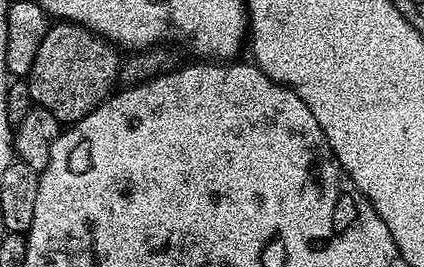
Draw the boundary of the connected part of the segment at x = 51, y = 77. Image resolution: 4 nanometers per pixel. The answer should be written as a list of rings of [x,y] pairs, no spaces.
[[[50,23],[47,34],[43,34],[43,42],[39,42],[35,66],[31,66],[27,77],[34,105],[51,110],[62,125],[77,123],[109,99],[117,84],[121,61],[122,57],[114,45],[81,24]]]

